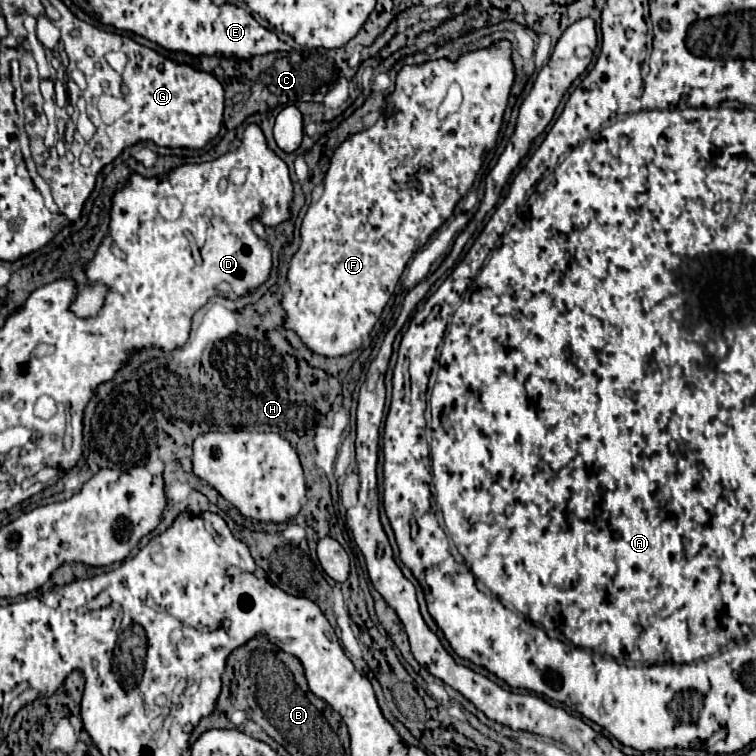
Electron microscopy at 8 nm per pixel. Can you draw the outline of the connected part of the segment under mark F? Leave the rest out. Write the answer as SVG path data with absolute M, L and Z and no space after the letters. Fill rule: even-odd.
M507 40L499 42L499 44L491 44L491 48L487 50L477 50L477 52L469 52L469 54L463 54L457 62L451 62L451 60L435 60L435 62L425 62L423 66L405 66L399 76L397 76L397 84L395 84L395 92L387 98L387 106L385 110L381 112L379 120L359 132L359 134L353 134L349 140L345 140L333 154L331 158L331 166L329 166L329 172L325 176L325 192L321 196L319 202L311 204L305 218L303 218L303 224L301 224L301 248L299 252L293 256L291 260L291 266L289 266L289 272L287 272L287 280L289 280L289 290L287 294L283 296L283 306L285 306L285 326L289 326L293 332L297 332L301 336L301 340L317 354L323 354L323 356L345 356L345 354L351 354L353 350L357 350L361 344L363 344L363 338L369 336L369 332L373 330L375 322L379 320L385 304L389 302L407 262L411 260L411 256L425 246L425 242L431 238L431 234L453 214L455 210L455 204L467 194L467 190L471 188L481 164L483 164L483 158L485 158L485 150L487 146L493 148L495 142L497 142L497 134L501 130L501 122L503 122L503 112L505 112L505 106L507 106L507 100L509 100L509 90L511 90L511 84L513 84L513 62L511 62L511 44ZM457 82L461 86L461 92L463 92L463 104L459 108L457 114L451 114L447 116L445 120L439 120L437 118L437 110L443 102L443 96L447 92L447 88Z

